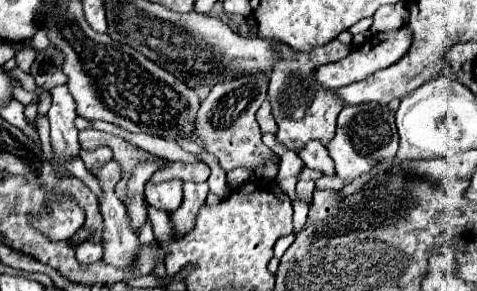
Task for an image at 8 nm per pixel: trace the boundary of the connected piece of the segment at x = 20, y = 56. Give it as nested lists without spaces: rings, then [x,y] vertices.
[[[24,49],[24,51],[18,51],[16,53],[16,61],[18,61],[18,67],[24,71],[24,73],[30,73],[30,65],[34,63],[34,51],[30,49]]]

